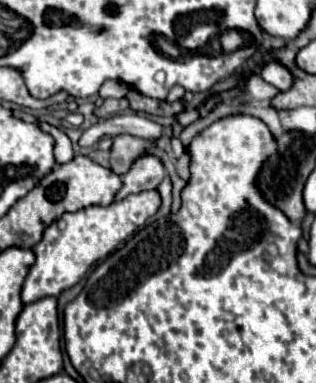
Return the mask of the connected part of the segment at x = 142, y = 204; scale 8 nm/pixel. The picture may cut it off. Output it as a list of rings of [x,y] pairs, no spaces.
[[[141,191],[137,195],[129,195],[123,201],[115,201],[107,207],[85,207],[75,213],[63,213],[47,231],[43,233],[43,239],[35,245],[37,261],[29,269],[29,275],[25,279],[21,299],[23,303],[33,303],[35,299],[53,295],[59,297],[65,289],[73,287],[83,279],[83,275],[109,257],[119,243],[123,243],[129,235],[135,233],[135,229],[143,227],[149,217],[153,217],[161,207],[161,195],[159,191]]]

